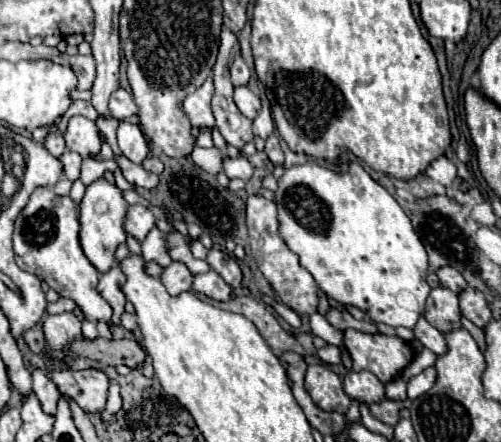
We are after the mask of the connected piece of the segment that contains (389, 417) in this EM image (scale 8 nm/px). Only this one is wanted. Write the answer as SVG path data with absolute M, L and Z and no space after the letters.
M384 400L382 404L374 404L374 408L370 408L372 416L378 418L384 424L398 424L400 420L400 410L408 408L408 400Z

